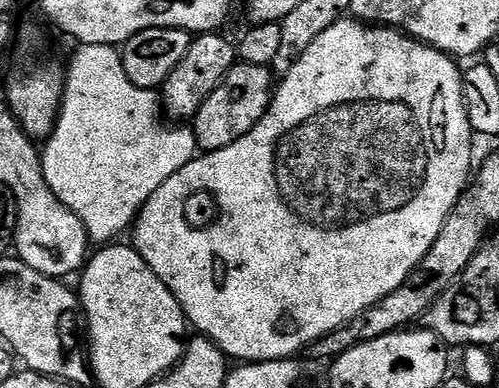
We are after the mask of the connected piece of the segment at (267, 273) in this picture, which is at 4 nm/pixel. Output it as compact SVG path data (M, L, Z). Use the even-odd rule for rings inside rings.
M344 19L333 23L333 27L329 27L329 31L317 35L317 39L313 39L313 43L309 43L309 51L305 51L305 55L301 55L301 59L297 59L297 63L293 63L293 67L288 73L282 74L280 83L274 90L271 106L267 108L267 113L257 123L257 127L253 127L253 131L249 131L249 135L241 135L241 139L237 139L237 143L229 143L229 147L221 147L212 153L203 153L196 156L194 161L190 161L185 167L181 167L181 171L177 171L177 175L173 175L169 179L165 179L165 183L161 187L157 187L157 191L153 191L153 195L139 208L139 216L135 219L133 226L133 234L135 233L135 241L133 247L141 255L141 259L145 259L145 263L149 263L149 267L157 275L157 279L161 279L161 283L165 283L165 287L169 287L171 294L177 299L177 303L183 308L183 314L187 316L190 328L196 334L205 336L210 339L221 352L235 363L266 363L268 361L286 361L294 358L294 353L306 350L315 344L328 333L337 331L345 323L349 323L349 319L353 319L361 311L365 311L393 291L397 287L401 287L407 282L407 276L417 267L417 263L421 263L421 259L425 259L425 255L429 251L429 247L433 247L433 243L437 239L437 235L441 235L441 227L445 223L445 219L450 215L452 207L459 202L459 197L463 190L469 184L469 178L473 173L473 165L471 169L471 137L473 138L473 130L469 123L469 115L467 108L463 102L463 73L458 69L456 62L447 54L442 53L439 49L434 49L431 45L425 45L421 41L416 41L413 37L408 37L406 33L392 29L390 27L368 27L364 22L354 19Z

